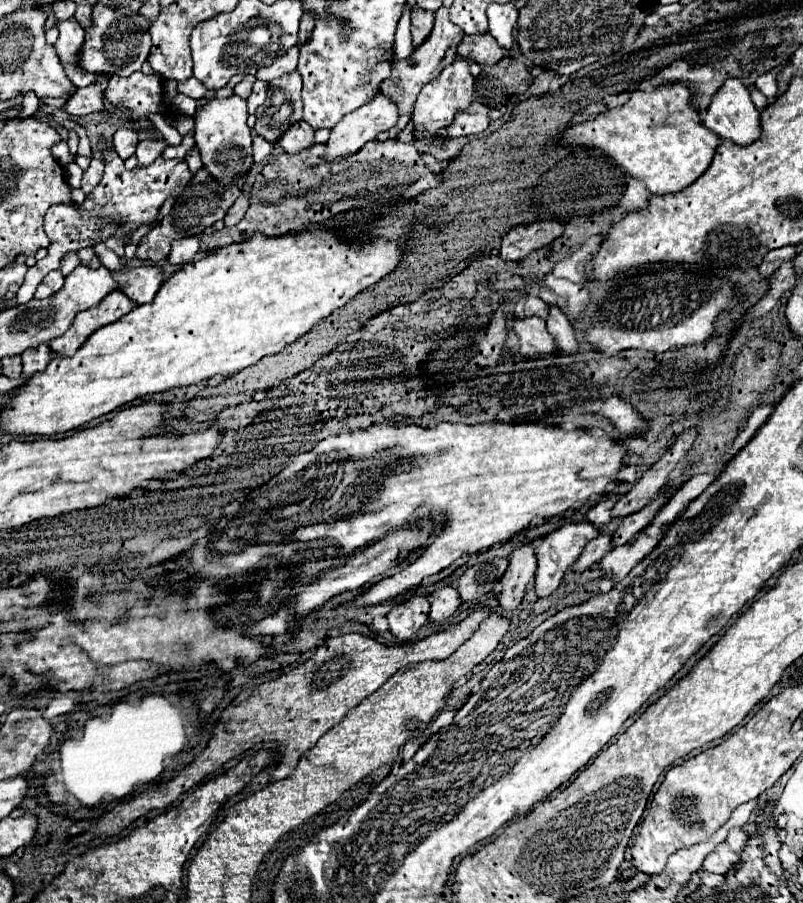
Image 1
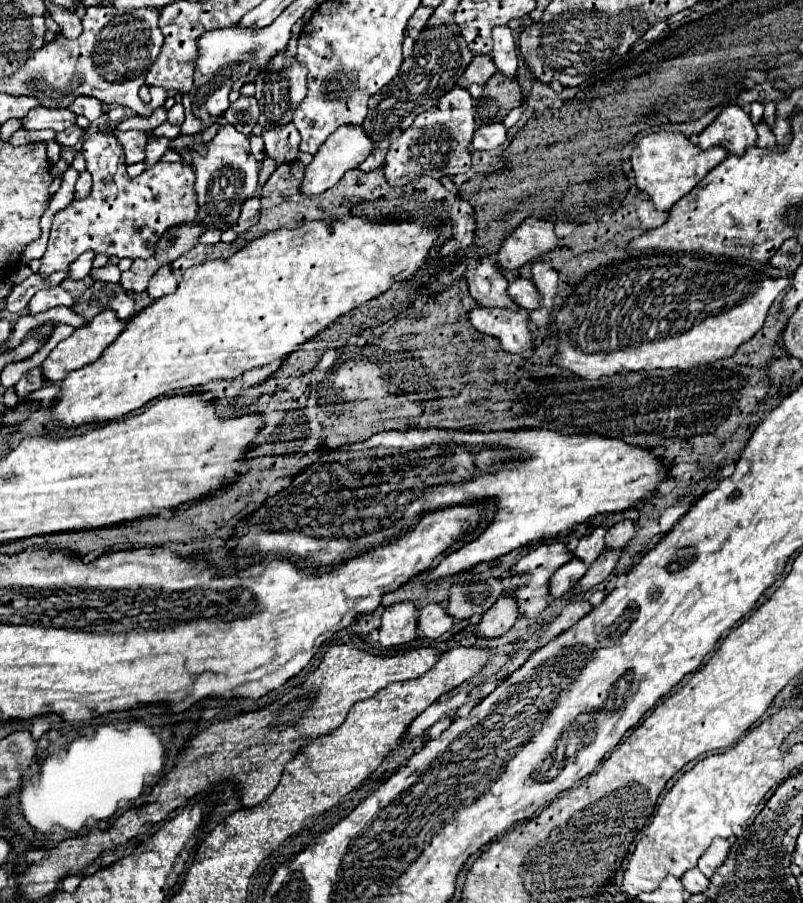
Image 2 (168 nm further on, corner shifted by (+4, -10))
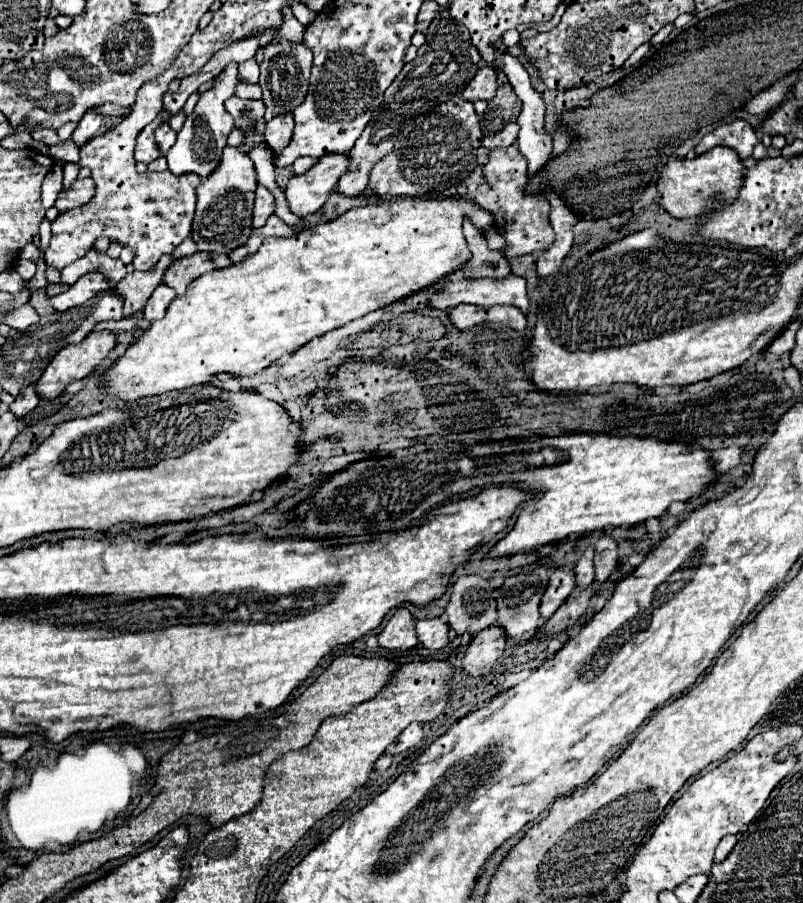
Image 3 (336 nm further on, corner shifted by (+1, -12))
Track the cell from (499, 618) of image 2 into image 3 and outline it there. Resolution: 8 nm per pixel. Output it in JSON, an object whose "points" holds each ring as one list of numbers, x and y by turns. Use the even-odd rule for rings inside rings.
{"points":[[496,625,492,629,484,629,484,633,474,635,474,639,470,641,462,659,462,671,468,677,486,675,494,667,494,663,504,655,504,649,506,641,500,633,500,627]]}

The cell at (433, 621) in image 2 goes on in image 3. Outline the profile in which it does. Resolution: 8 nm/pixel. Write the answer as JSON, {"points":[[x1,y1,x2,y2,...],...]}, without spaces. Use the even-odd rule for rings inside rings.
{"points":[[422,619,416,623,416,635,418,641,422,643,422,647,436,651,448,645,448,625,442,619]]}

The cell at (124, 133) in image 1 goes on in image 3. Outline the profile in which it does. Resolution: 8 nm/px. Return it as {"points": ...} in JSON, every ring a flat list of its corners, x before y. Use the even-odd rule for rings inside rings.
{"points":[[160,113,150,125,146,125,146,129,142,129,142,133,138,135,138,141,136,141,136,161,142,161,142,163,150,163,154,159,160,157,160,149,156,145,156,139,154,139,154,129,168,121,168,113]]}

